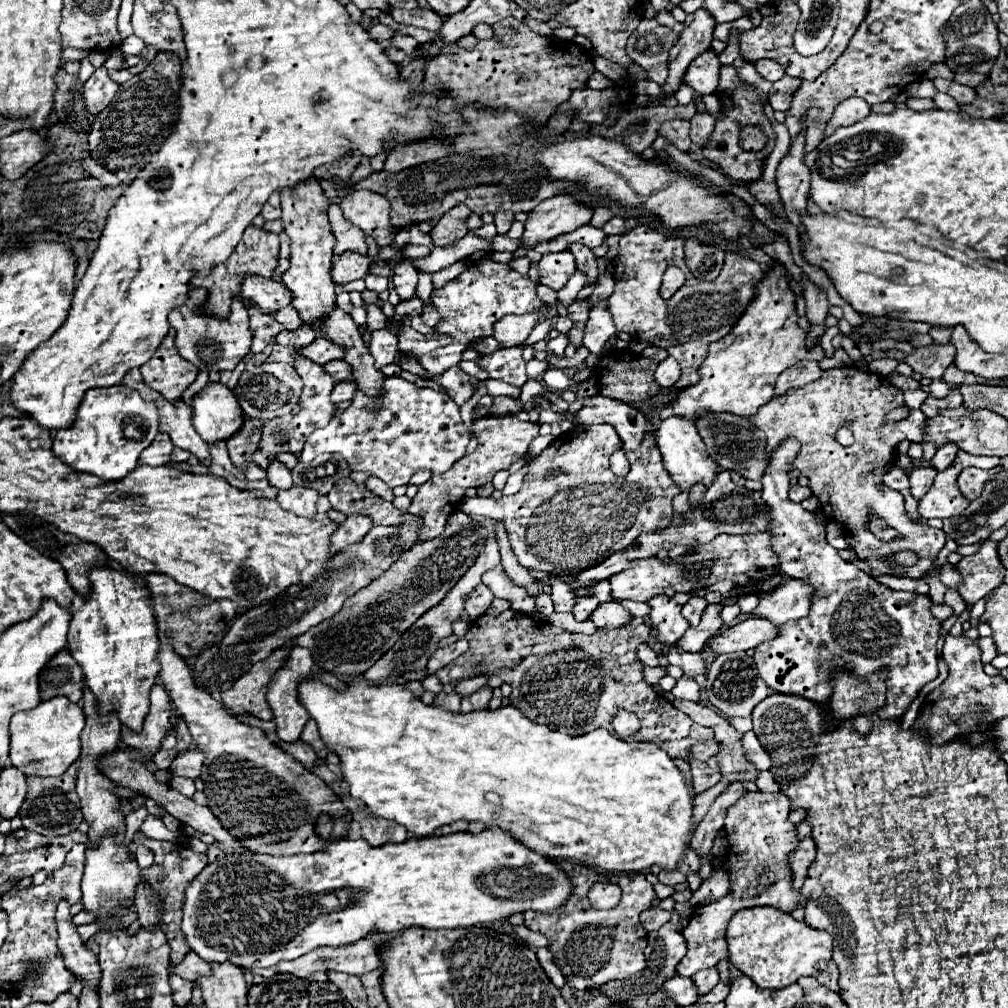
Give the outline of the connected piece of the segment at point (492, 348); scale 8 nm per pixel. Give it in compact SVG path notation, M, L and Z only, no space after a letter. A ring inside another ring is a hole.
M484 338L484 340L476 340L474 344L470 344L474 350L478 350L480 354L492 354L492 352L496 352L500 346L498 346L498 342L494 340L494 338Z

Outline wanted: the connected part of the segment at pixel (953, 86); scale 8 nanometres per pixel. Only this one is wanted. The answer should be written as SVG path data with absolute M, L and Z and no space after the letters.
M934 78L932 82L934 82L934 86L938 88L938 92L946 92L946 94L950 94L958 104L968 104L968 102L972 102L972 100L976 98L974 88L970 88L970 86L962 86L962 84L958 84L958 82L954 82L954 80Z

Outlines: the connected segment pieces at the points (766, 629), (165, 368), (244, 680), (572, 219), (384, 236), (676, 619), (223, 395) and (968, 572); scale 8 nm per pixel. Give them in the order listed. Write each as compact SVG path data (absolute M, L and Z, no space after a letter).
M742 618L734 626L720 632L716 638L710 640L710 648L716 656L730 654L730 652L744 652L748 648L756 648L764 640L770 640L778 634L778 628L770 620L762 618Z
M170 330L168 340L164 340L162 346L164 348L158 348L148 364L140 366L140 374L144 384L160 392L166 400L176 402L182 398L182 392L196 380L198 368L178 356L174 346L174 330Z
M290 646L278 648L266 660L252 666L236 684L222 692L222 704L230 710L230 714L252 714L260 720L272 720L272 710L266 702L266 686L274 672L286 662L290 654Z
M554 196L544 200L530 212L522 236L524 244L514 252L514 258L526 256L526 252L538 242L552 240L560 234L572 232L588 224L590 218L592 218L592 210L582 204L576 204L570 196Z
M368 190L350 192L340 204L344 216L370 234L380 246L390 246L398 230L390 228L390 204L384 196Z
M666 594L654 596L652 600L646 602L650 606L650 620L654 624L654 634L660 642L672 646L676 644L686 628L690 626L688 620L680 614L682 606L676 604L672 598L668 598Z
M206 384L192 400L194 428L204 442L216 444L240 432L244 414L230 388L224 384Z
M990 540L982 542L982 548L976 554L964 556L956 564L956 570L962 574L962 584L958 586L958 592L968 606L976 604L988 592L998 588L1006 572L1006 568L998 560L996 544Z

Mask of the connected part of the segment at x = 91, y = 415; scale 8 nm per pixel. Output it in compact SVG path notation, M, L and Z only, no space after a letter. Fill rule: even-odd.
M124 384L110 386L110 388L90 388L78 408L74 426L66 430L58 430L54 438L54 452L58 458L62 458L66 464L76 468L78 472L88 472L104 480L120 480L136 468L140 452L148 448L148 444L152 444L158 432L160 432L158 430L158 408L154 400L144 400L134 388L128 388ZM128 428L134 428L138 434L128 436L126 434Z

